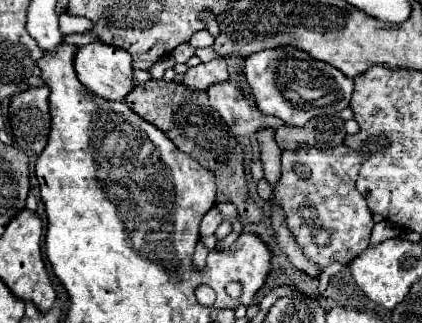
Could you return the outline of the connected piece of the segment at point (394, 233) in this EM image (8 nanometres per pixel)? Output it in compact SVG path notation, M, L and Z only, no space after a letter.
M379 221L375 225L373 233L371 233L371 243L379 245L379 243L383 243L387 239L393 239L393 237L399 237L399 235L401 235L401 227L397 227L397 225L389 223L389 221Z

